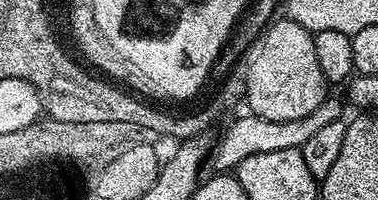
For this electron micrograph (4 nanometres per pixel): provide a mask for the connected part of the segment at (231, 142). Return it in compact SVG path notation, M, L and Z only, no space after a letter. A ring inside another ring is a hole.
M334 94L327 95L324 102L320 102L320 106L316 106L316 110L312 110L312 114L308 114L308 118L300 118L296 122L272 122L268 118L260 118L253 114L245 114L239 120L234 120L226 128L226 133L218 140L218 145L212 148L212 162L214 158L213 171L218 174L226 174L231 170L237 169L240 162L244 162L244 158L248 158L252 154L272 154L272 150L292 150L293 148L301 149L304 142L308 142L308 138L312 138L312 134L316 134L323 126L328 126L328 122L336 122L343 119L342 104L334 97Z

